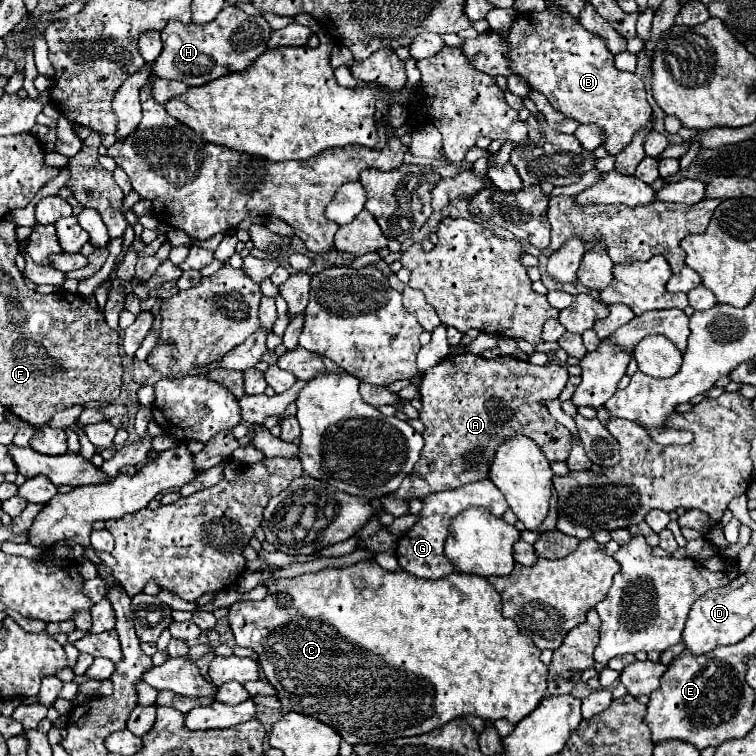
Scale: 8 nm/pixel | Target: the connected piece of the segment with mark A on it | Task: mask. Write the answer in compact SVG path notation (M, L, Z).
M474 354L446 356L442 362L428 368L422 376L422 382L420 382L422 410L420 410L418 418L426 426L426 430L422 434L424 448L422 448L420 460L416 462L412 474L408 474L408 478L404 478L400 488L396 492L392 492L390 496L402 498L402 500L412 500L412 498L422 500L440 490L460 488L470 482L486 480L492 458L494 458L500 442L506 442L508 438L514 438L514 436L532 438L550 462L566 460L572 450L572 434L568 428L558 424L548 412L548 404L560 396L566 382L568 382L568 372L558 362L548 362L546 366L536 366L526 360L518 360L514 356L498 356L492 360L486 360L486 358L474 356Z

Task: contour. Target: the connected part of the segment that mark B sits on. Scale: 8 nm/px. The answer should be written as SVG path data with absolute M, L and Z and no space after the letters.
M552 6L550 12L518 16L506 38L498 40L494 32L484 32L476 40L464 40L462 52L472 60L476 70L490 76L520 74L564 116L600 126L606 134L604 146L612 156L632 140L634 132L646 128L652 116L642 78L634 72L618 70L614 66L614 54L602 38L584 30L580 22L556 10L556 6Z

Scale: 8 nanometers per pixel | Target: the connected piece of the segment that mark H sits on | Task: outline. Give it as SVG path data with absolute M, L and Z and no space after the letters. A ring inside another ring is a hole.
M226 6L208 24L182 24L170 20L162 30L164 50L156 58L152 72L158 78L182 80L188 86L202 86L226 74L244 72L254 64L254 60L268 48L268 38L272 34L270 24L262 16L248 16L236 6Z

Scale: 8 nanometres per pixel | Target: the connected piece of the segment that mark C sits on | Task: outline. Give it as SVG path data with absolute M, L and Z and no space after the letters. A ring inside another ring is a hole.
M374 560L356 562L346 568L326 568L316 574L302 574L296 578L286 578L284 582L269 582L268 596L264 600L244 600L234 603L228 612L228 622L234 632L238 646L248 646L258 652L258 662L266 674L266 680L276 688L284 712L300 712L318 718L320 722L338 730L338 734L348 744L368 744L368 742L386 742L400 736L418 736L432 732L438 726L444 726L458 716L480 716L482 720L508 720L518 724L528 716L546 694L546 674L548 666L540 660L540 648L534 642L520 634L512 620L502 616L502 598L482 576L468 576L452 572L440 580L420 580L408 572L386 572Z

